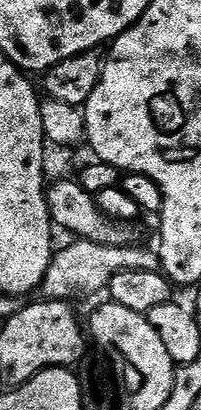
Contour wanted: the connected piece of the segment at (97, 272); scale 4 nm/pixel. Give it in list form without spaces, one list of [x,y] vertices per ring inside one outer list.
[[[72,240],[69,246],[64,246],[55,251],[52,255],[52,263],[48,266],[48,271],[42,283],[43,297],[48,300],[70,300],[74,294],[96,294],[107,291],[110,280],[118,276],[118,272],[134,270],[136,272],[150,272],[160,270],[160,256],[155,249],[147,250],[144,244],[134,246],[111,246],[110,244],[94,244],[83,240]]]

